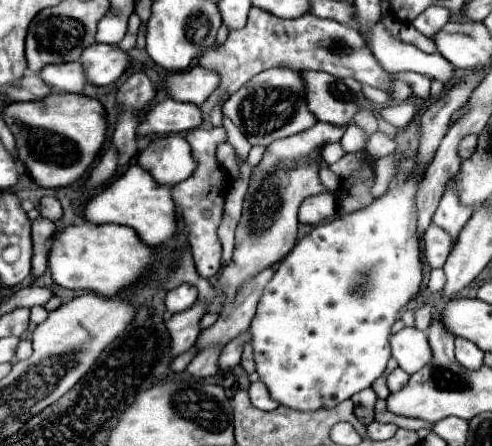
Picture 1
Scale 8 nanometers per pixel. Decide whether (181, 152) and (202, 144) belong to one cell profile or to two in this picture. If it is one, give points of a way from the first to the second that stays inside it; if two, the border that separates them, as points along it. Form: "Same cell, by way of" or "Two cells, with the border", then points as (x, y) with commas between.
Two cells, with the border (172, 187), (180, 184), (183, 180), (187, 180), (195, 171), (195, 168), (197, 168), (198, 160), (193, 156), (191, 145), (187, 142), (185, 135)

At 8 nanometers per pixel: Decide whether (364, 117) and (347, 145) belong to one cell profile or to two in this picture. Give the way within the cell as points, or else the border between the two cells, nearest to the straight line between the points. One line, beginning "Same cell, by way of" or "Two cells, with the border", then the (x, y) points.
Two cells, with the border (353, 122), (356, 123), (360, 128), (362, 128), (365, 132), (369, 133), (370, 135)

